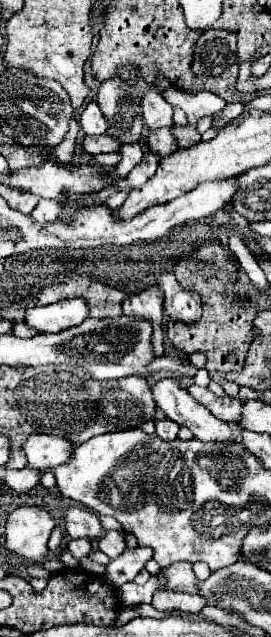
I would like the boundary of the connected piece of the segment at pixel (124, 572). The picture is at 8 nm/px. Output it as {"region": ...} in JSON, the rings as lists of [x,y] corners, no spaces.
{"region":[[[148,547],[126,549],[122,555],[118,555],[116,559],[110,561],[110,565],[106,567],[104,579],[110,585],[120,587],[126,581],[132,581],[136,577],[136,573],[140,573],[144,569],[148,559],[152,559],[152,549],[148,549]]]}

